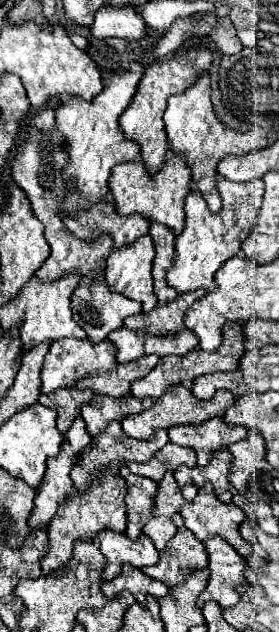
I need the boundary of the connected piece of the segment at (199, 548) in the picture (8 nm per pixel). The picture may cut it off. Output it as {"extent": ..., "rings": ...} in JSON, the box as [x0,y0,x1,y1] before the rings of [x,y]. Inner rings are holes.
{"extent":[143,515,207,587],"rings":[[[173,515],[173,523],[177,525],[177,535],[167,543],[167,551],[161,553],[161,559],[153,567],[143,567],[143,573],[175,587],[175,583],[183,583],[191,571],[207,567],[207,551],[205,545],[191,535],[191,531],[183,525],[183,517]]]}

